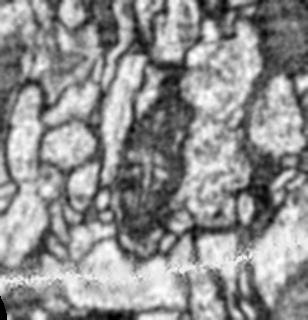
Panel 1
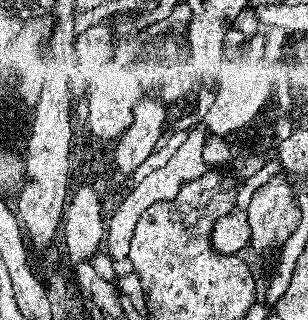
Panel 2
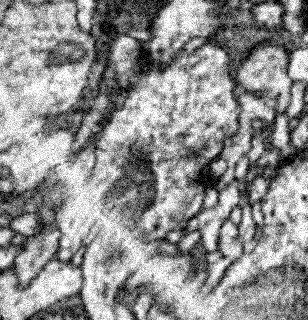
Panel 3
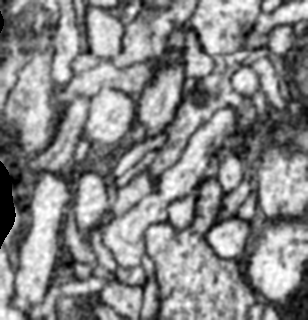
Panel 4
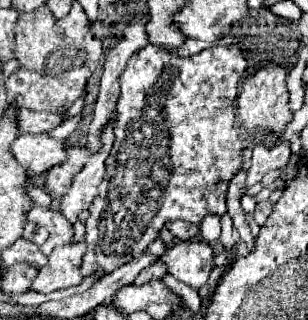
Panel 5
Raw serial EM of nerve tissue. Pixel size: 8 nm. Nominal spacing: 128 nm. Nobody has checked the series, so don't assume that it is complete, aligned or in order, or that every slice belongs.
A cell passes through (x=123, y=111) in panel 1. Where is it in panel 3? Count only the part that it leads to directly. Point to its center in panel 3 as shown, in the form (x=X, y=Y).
(x=77, y=217)

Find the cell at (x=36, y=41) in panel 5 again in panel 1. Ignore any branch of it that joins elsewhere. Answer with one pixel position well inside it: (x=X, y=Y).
(x=77, y=50)

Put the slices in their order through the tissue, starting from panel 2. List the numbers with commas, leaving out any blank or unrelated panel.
2, 4, 1, 5, 3

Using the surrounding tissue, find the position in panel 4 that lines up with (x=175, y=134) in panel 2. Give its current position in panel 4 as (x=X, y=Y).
(x=182, y=133)

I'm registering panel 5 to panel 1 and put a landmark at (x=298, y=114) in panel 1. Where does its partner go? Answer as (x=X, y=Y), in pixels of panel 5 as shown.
(x=286, y=124)

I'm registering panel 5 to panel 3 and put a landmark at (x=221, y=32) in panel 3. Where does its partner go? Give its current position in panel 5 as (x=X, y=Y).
(x=227, y=38)

